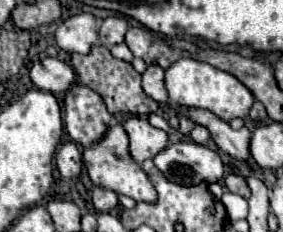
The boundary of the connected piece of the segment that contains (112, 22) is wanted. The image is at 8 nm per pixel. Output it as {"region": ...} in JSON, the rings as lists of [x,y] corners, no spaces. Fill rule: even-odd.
{"region":[[[108,17],[104,19],[102,27],[100,27],[100,43],[104,47],[114,47],[124,43],[124,35],[126,35],[128,23],[124,17]]]}

